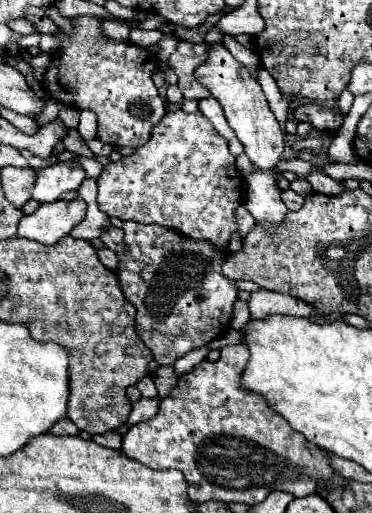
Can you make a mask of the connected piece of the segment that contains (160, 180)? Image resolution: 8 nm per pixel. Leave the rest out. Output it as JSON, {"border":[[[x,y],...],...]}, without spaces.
{"border":[[[175,111],[167,113],[167,119],[161,119],[151,139],[137,147],[133,155],[123,157],[117,163],[111,163],[103,169],[101,177],[97,179],[99,185],[99,209],[107,215],[119,217],[121,221],[139,221],[139,223],[157,223],[163,227],[173,227],[183,235],[195,239],[213,241],[219,247],[227,247],[229,237],[237,231],[235,223],[235,209],[241,205],[241,191],[243,191],[243,177],[235,169],[235,157],[229,153],[227,141],[213,129],[211,121],[205,119],[201,113],[185,113]]]}

